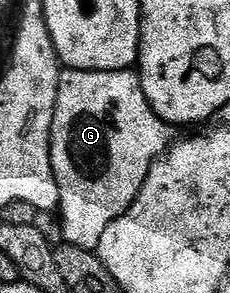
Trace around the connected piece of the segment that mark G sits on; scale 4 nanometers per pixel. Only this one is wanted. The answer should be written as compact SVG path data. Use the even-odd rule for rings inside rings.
M75 68L59 71L56 110L50 127L50 157L60 186L58 208L62 212L61 239L65 243L89 252L97 249L104 230L129 210L148 178L150 167L171 147L170 132L171 125L156 116L148 98L144 98L137 71L128 68L107 72Z

